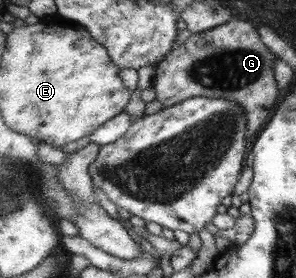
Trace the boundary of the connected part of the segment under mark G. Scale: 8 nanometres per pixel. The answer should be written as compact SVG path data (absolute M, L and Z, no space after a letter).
M231 17L211 29L191 34L183 44L163 57L154 69L151 86L162 107L171 107L190 97L226 99L236 103L247 121L245 141L251 139L265 123L269 107L277 101L273 79L275 55L259 41L255 29L245 19Z

